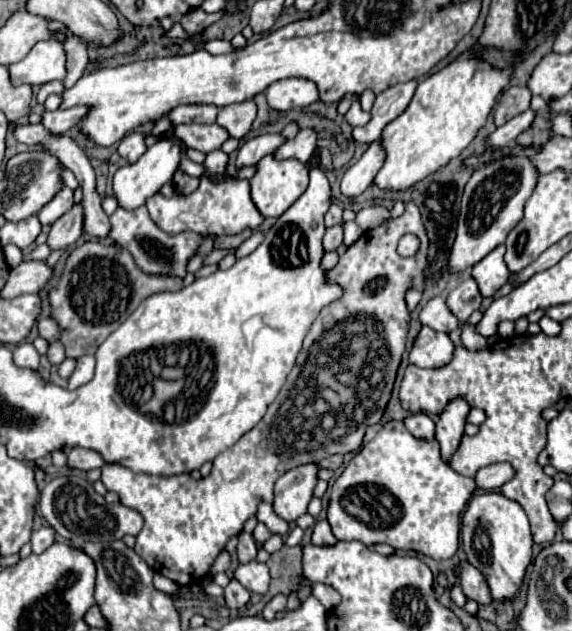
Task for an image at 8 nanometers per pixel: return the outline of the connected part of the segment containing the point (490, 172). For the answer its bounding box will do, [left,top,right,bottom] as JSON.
[450,157,538,275]

